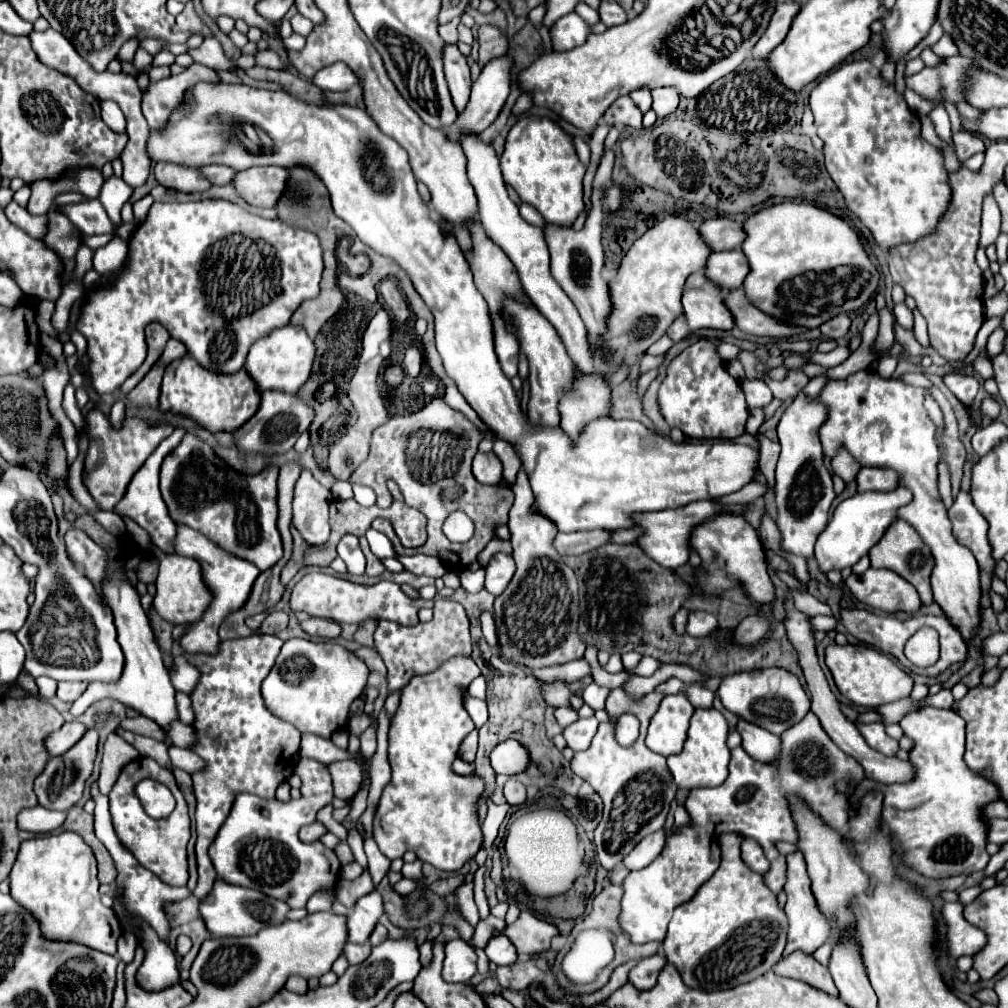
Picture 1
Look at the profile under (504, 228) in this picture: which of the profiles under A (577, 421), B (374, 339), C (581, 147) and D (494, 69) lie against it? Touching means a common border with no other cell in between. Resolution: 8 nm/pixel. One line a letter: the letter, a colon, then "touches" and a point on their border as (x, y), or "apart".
A: touches (587, 375)
B: apart
C: apart
D: touches (464, 132)

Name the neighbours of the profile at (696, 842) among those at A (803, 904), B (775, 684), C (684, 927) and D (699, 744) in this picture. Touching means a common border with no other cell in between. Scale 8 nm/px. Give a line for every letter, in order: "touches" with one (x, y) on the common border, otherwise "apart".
A: touches (785, 872)
B: touches (792, 726)
C: touches (705, 880)
D: touches (721, 782)

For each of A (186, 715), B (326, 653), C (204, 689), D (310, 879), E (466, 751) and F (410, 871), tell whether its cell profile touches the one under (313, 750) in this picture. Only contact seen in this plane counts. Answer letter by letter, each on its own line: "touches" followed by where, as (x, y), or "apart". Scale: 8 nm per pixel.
A: apart
B: touches (316, 734)
C: touches (298, 745)
D: touches (315, 759)
E: apart
F: apart

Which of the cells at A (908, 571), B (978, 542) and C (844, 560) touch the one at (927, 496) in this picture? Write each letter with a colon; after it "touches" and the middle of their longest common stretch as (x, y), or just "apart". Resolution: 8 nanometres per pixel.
A: touches (928, 548)
B: touches (960, 543)
C: touches (910, 501)

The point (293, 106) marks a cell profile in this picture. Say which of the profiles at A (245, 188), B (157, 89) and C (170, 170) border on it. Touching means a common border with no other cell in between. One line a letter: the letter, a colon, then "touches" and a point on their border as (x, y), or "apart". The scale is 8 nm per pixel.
A: touches (263, 165)
B: touches (185, 103)
C: touches (178, 164)

